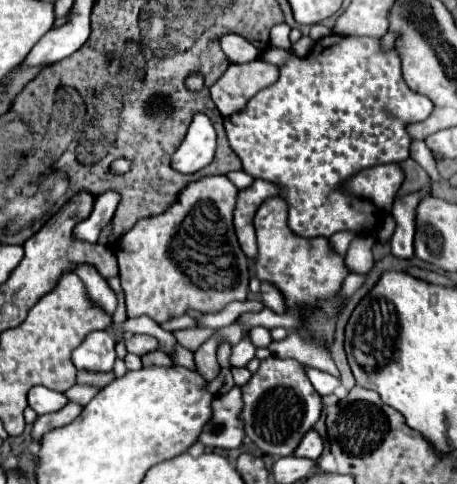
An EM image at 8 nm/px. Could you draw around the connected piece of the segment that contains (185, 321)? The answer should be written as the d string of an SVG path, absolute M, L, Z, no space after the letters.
M175 316L163 324L159 324L163 330L169 330L169 332L175 332L175 330L181 330L181 328L191 328L195 327L195 319L188 316Z

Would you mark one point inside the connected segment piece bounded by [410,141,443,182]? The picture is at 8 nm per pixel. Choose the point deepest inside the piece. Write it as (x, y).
(418, 151)

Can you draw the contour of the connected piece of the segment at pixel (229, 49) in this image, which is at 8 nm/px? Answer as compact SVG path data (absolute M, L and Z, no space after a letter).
M227 34L221 38L221 48L229 60L229 64L243 64L243 62L251 62L259 56L257 48L245 40L243 36L237 36L237 34Z

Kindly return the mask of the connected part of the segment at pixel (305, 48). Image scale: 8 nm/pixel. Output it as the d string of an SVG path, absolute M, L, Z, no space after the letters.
M301 36L295 44L291 44L291 48L295 50L297 56L307 56L309 50L311 50L311 46L313 46L313 40L309 36Z

